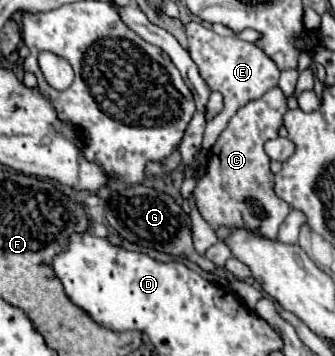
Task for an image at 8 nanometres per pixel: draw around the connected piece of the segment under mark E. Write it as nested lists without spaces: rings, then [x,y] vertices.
[[[196,21],[188,23],[186,33],[188,33],[188,53],[190,53],[192,61],[198,65],[200,75],[204,77],[210,91],[218,91],[224,97],[222,113],[218,117],[214,117],[212,121],[208,121],[204,131],[201,148],[209,151],[214,145],[214,141],[218,139],[218,135],[226,129],[232,115],[240,107],[244,107],[248,101],[260,99],[268,89],[278,85],[280,69],[254,43],[242,41],[238,37],[216,35],[212,29],[204,27],[202,23],[196,23]]]

